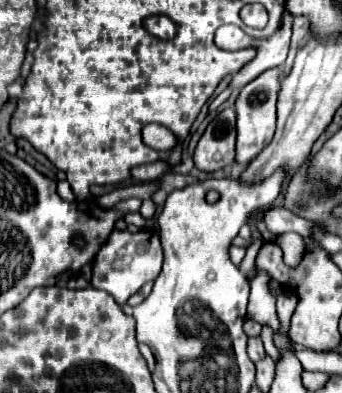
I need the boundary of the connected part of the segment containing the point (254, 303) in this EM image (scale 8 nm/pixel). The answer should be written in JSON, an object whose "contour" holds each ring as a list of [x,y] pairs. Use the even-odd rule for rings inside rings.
{"contour":[[[255,269],[255,275],[249,279],[249,283],[251,283],[251,295],[249,295],[247,317],[259,321],[261,325],[267,323],[277,331],[279,323],[275,317],[275,295],[269,289],[271,277],[263,269]]]}

